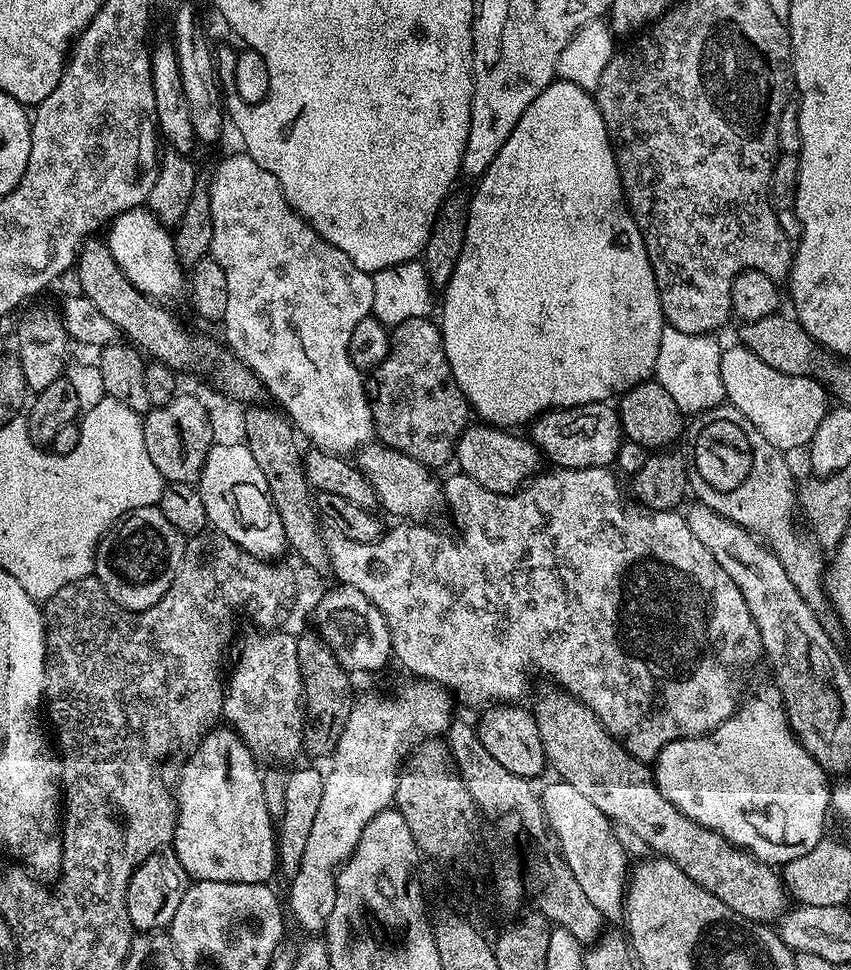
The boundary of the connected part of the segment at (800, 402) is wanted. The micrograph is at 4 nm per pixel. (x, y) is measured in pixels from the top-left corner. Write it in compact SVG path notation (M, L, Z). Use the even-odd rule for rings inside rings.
M725 347L721 354L720 372L727 403L746 414L746 418L760 431L762 438L766 438L766 442L770 442L775 448L803 449L811 444L814 430L818 430L830 407L829 393L820 381L813 380L811 376L782 374L766 366L766 362L762 362L762 358L758 358L758 354L750 349L735 347Z

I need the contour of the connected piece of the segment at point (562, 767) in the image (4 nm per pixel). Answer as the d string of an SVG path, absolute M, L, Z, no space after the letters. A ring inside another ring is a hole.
M551 686L536 700L534 715L538 734L541 735L542 746L551 771L554 770L559 779L565 780L574 790L579 790L589 802L594 802L602 814L606 814L613 825L621 824L635 830L646 842L646 846L656 856L665 856L686 878L698 882L702 890L710 890L718 902L726 902L730 910L734 910L743 920L753 922L776 922L790 908L790 893L784 887L781 873L773 865L763 864L755 860L742 848L735 848L726 838L711 832L701 824L695 824L686 814L682 814L658 790L654 772L645 761L636 760L621 746L617 740L602 726L600 719L594 715L581 700L559 687Z

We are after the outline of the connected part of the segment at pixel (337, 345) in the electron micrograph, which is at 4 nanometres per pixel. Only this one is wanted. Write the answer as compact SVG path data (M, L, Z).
M247 154L228 156L217 166L216 173L213 174L212 180L210 179L208 184L208 197L212 215L212 251L210 256L211 259L218 262L218 266L222 266L222 270L226 274L228 297L226 298L226 314L222 321L222 327L224 327L222 340L228 351L237 356L250 371L256 374L261 384L264 385L267 395L273 396L277 400L275 403L291 420L293 428L305 441L308 439L312 443L309 445L313 449L330 452L334 456L347 457L363 448L365 444L373 443L374 429L368 405L366 380L354 366L354 362L350 362L350 350L348 349L350 333L353 332L354 326L358 326L358 322L362 322L362 318L369 316L372 311L374 282L371 275L358 266L354 266L354 262L350 262L350 258L346 258L346 254L342 254L342 250L338 250L330 242L323 240L301 216L297 216L288 205L288 199L284 197L284 192L274 178L274 174L270 174L270 170L258 166L258 162L254 162L254 158L250 158Z

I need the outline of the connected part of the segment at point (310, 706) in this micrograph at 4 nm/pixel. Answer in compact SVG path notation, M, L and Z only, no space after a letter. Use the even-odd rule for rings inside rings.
M315 631L300 634L296 639L298 653L298 668L302 675L304 694L304 742L305 753L312 756L331 757L338 746L342 728L346 724L355 695L352 696L351 675L338 663L336 655L328 648L323 637Z

